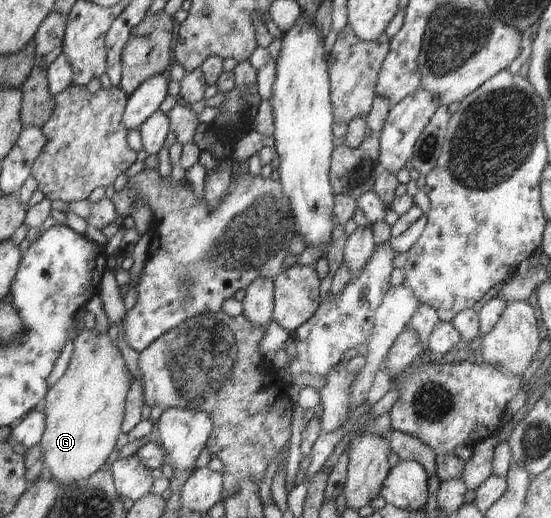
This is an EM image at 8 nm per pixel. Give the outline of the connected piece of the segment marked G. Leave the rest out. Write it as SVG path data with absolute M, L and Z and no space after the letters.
M83 329L74 338L74 348L68 368L61 378L47 391L43 412L46 414L46 431L42 442L45 474L62 485L86 479L106 464L121 434L124 419L126 394L130 378L115 341L109 333L97 329Z

